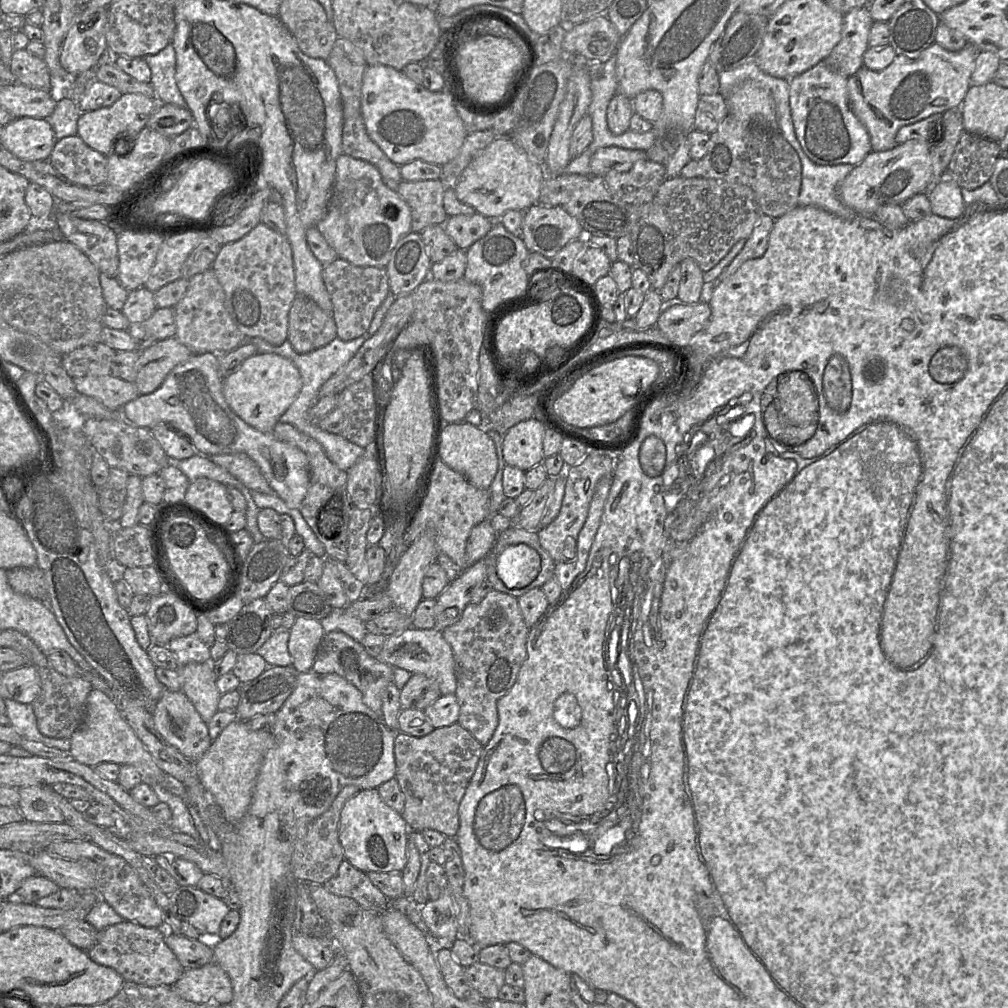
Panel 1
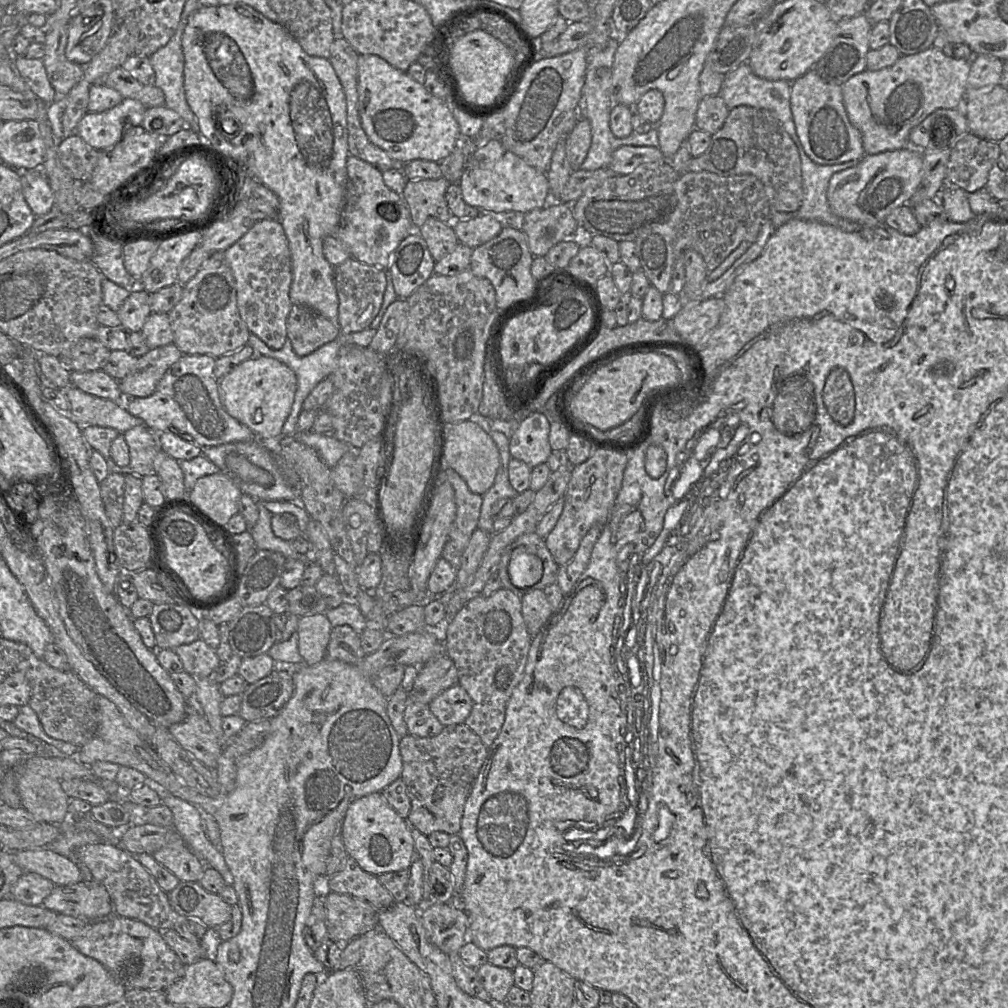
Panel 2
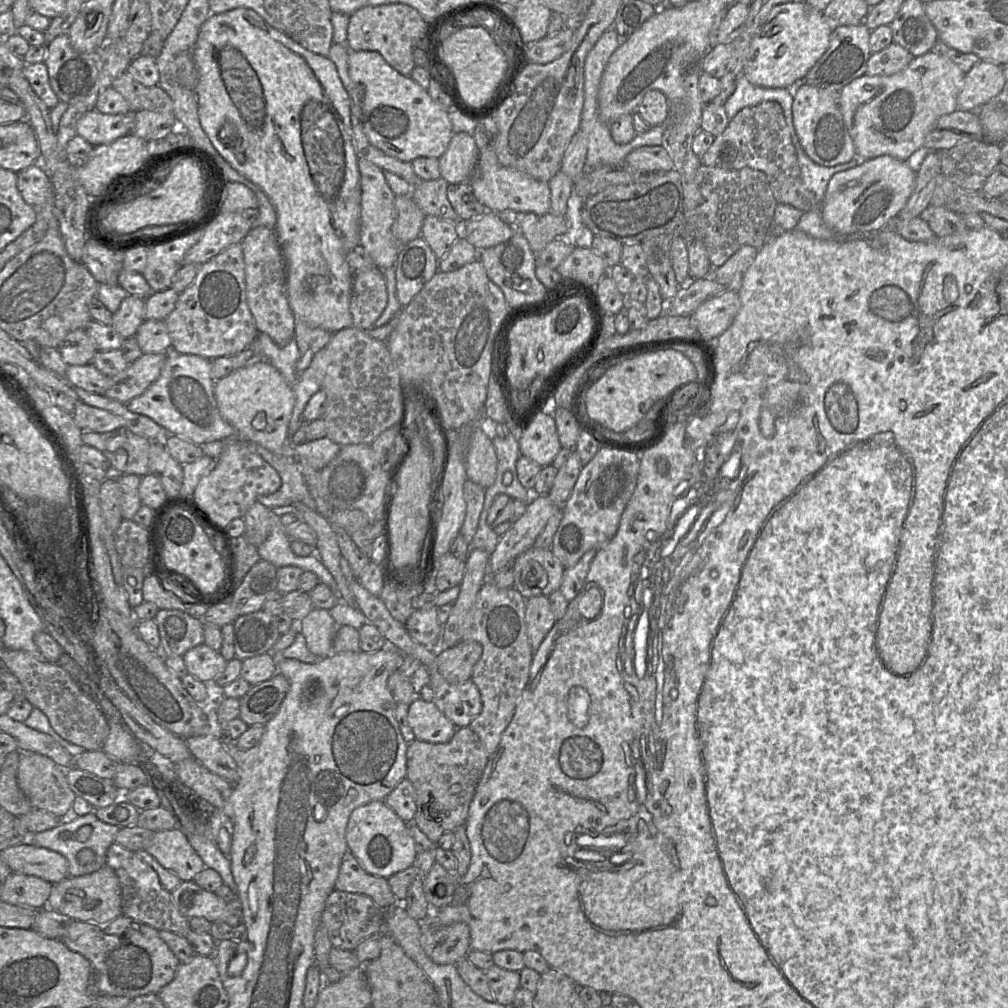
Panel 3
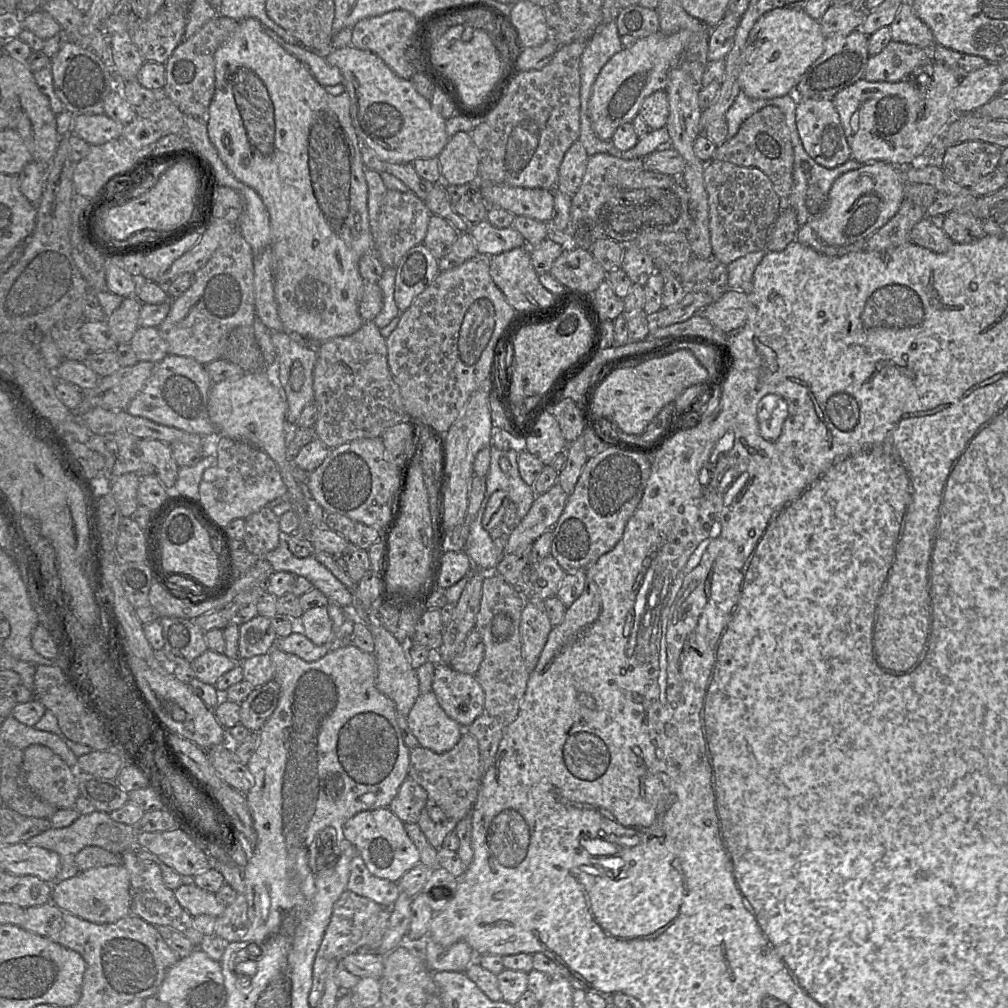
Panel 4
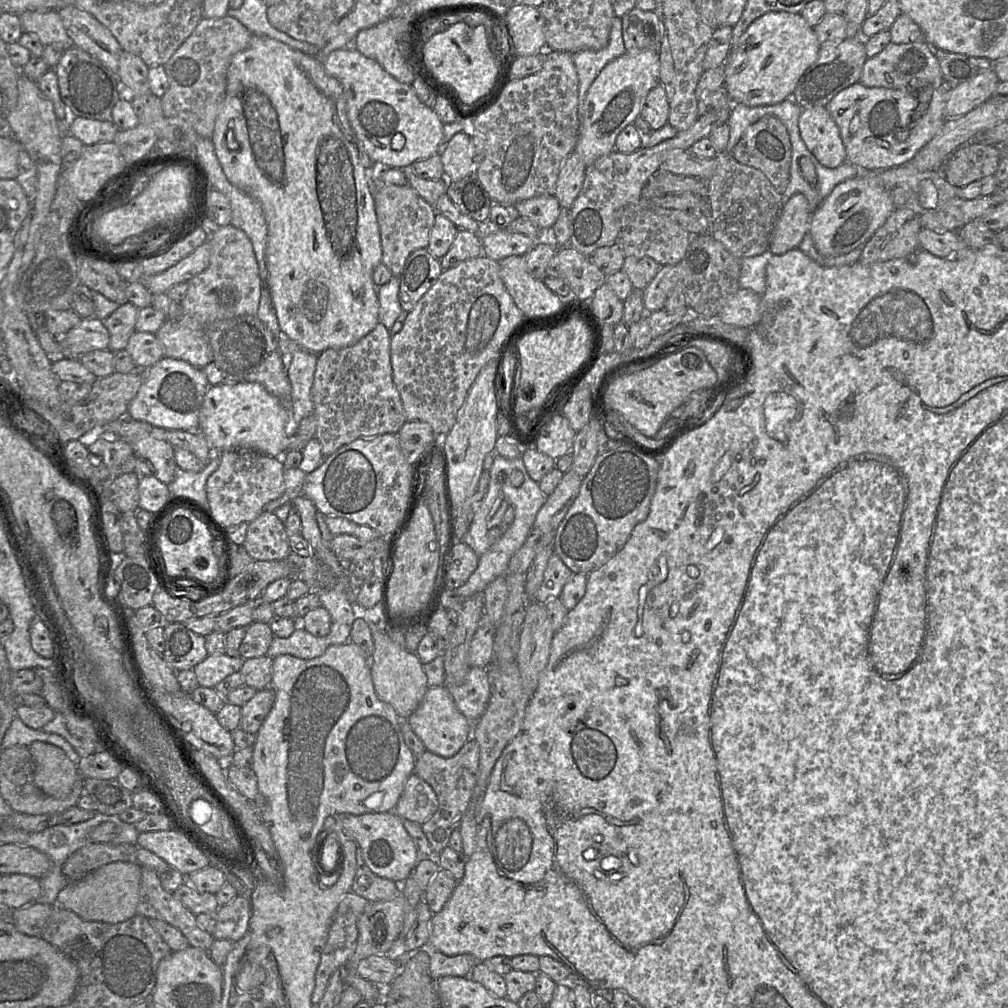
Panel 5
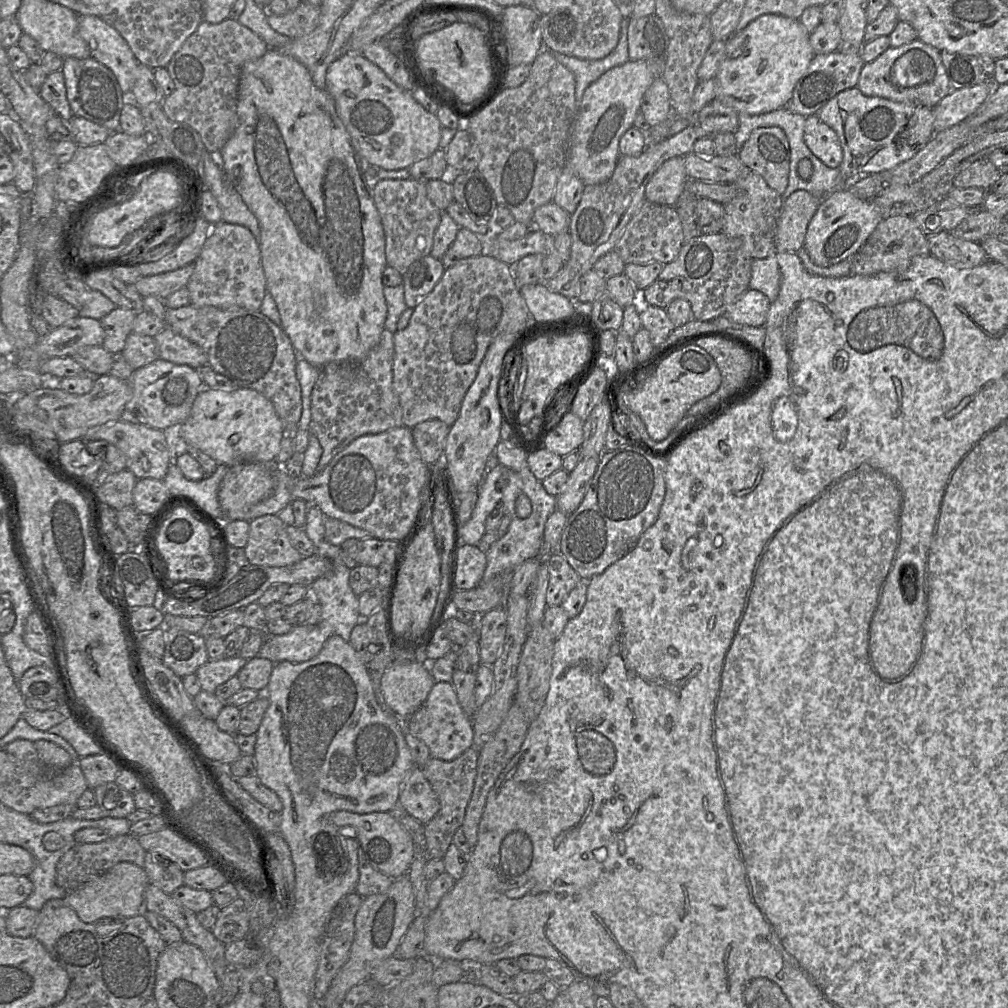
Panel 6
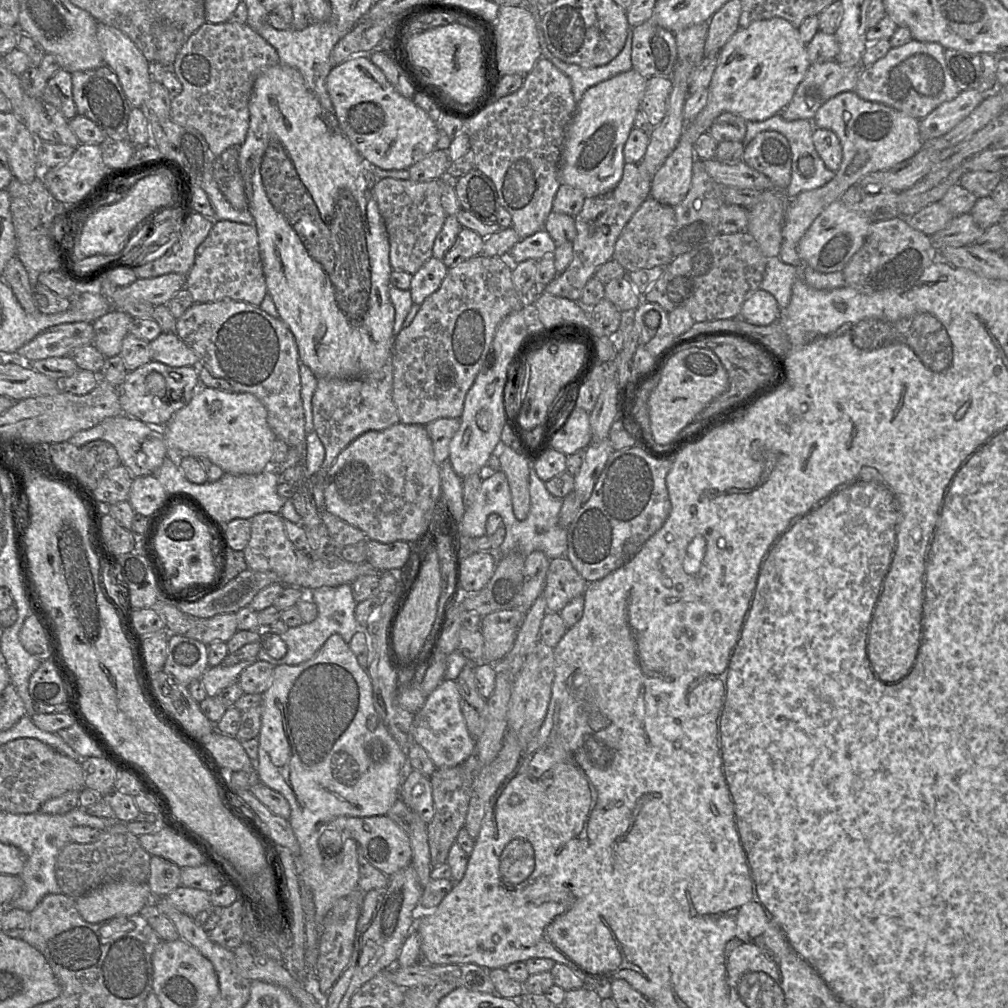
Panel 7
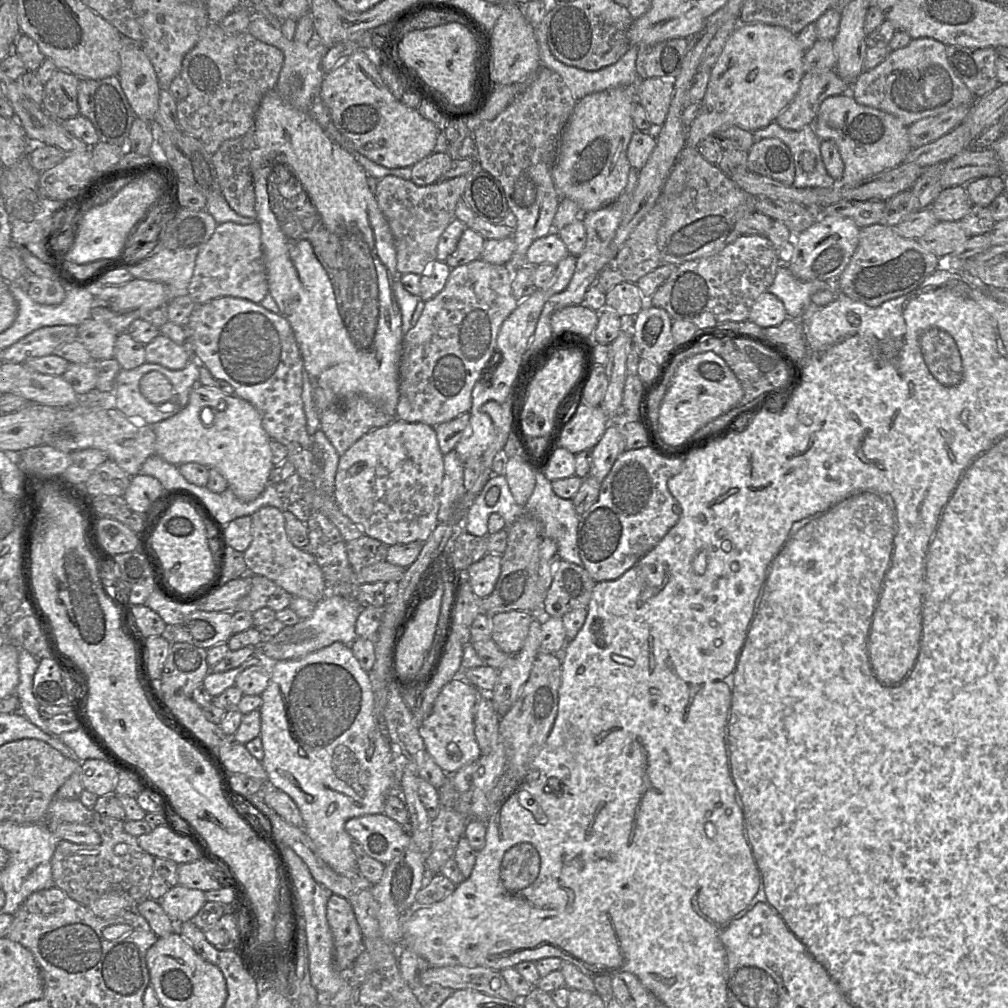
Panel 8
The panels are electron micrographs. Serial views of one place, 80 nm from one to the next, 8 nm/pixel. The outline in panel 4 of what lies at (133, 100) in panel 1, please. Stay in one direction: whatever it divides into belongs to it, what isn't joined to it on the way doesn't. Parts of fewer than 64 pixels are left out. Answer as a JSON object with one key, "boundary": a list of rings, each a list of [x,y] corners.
{"boundary":[[[106,114],[75,116],[73,134],[89,145],[102,145],[121,137],[125,125]]]}

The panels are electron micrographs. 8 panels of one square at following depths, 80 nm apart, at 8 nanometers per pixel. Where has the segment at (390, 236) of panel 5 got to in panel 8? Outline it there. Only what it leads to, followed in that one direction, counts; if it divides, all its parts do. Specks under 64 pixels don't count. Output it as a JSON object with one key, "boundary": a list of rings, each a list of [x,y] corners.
{"boundary":[[[470,174],[436,183],[418,186],[410,180],[387,175],[379,179],[375,196],[378,205],[391,228],[398,273],[423,274],[437,259],[437,244],[446,227],[456,218],[455,208]]]}

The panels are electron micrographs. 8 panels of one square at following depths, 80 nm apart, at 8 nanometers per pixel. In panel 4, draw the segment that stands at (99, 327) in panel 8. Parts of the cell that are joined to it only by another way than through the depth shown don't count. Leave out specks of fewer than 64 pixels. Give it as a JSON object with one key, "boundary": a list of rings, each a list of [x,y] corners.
{"boundary":[[[126,297],[121,305],[107,318],[118,345],[130,343],[139,327],[139,315],[142,303],[135,297]]]}

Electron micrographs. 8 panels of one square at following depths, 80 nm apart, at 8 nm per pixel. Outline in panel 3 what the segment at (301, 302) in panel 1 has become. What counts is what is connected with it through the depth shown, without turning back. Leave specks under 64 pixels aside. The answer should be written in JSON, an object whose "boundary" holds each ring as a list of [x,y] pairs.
{"boundary":[[[295,319],[294,339],[300,353],[300,358],[295,364],[298,371],[303,371],[309,366],[313,355],[329,343],[332,334],[327,330]]]}

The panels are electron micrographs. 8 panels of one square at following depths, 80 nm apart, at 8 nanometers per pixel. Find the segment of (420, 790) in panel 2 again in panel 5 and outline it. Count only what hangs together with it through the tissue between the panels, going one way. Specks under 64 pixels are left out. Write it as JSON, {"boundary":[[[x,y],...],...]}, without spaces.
{"boundary":[[[471,737],[463,747],[452,757],[444,758],[425,750],[416,757],[414,772],[434,790],[438,809],[433,816],[421,825],[434,857],[448,846],[449,838],[454,829],[458,829],[466,812],[469,801],[479,777],[480,747]]]}

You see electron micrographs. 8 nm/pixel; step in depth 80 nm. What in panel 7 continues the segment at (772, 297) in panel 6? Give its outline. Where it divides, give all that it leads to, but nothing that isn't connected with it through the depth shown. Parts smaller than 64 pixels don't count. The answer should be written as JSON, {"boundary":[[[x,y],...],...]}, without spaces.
{"boundary":[[[773,256],[767,258],[765,273],[759,289],[773,295],[782,310],[789,305],[792,286],[797,279],[803,280],[801,259],[800,266],[795,267],[782,262],[779,256]]]}

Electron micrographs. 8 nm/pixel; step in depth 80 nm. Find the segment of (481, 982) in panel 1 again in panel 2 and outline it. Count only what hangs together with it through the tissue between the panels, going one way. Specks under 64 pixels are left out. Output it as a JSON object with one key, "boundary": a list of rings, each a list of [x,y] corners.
{"boundary":[[[489,962],[477,970],[477,975],[495,1004],[506,1003],[510,988],[514,985],[513,970],[493,965]]]}

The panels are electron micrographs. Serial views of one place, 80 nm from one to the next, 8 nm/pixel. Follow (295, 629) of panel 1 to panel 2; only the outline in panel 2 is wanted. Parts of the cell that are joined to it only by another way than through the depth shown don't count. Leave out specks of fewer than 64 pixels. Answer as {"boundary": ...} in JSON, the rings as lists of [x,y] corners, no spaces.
{"boundary":[[[324,614],[299,617],[298,651],[306,665],[313,666],[324,659],[331,630],[331,623]]]}

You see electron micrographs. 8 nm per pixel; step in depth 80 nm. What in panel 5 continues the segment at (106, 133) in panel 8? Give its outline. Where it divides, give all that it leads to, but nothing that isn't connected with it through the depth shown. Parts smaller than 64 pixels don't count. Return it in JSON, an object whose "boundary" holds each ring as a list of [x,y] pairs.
{"boundary":[[[76,46],[64,50],[54,70],[58,77],[61,99],[72,114],[100,121],[112,121],[112,110],[120,99],[119,94],[122,89],[117,75]]]}

